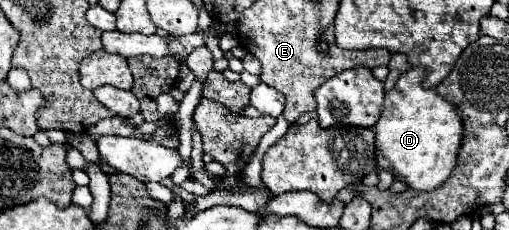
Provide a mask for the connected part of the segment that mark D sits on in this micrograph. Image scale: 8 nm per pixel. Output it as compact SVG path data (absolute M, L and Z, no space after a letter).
M411 68L399 76L395 88L385 94L385 106L373 132L377 166L393 172L397 180L417 192L431 192L433 188L439 188L455 168L463 138L463 124L449 102L439 98L437 92L421 86L423 78L423 68Z

